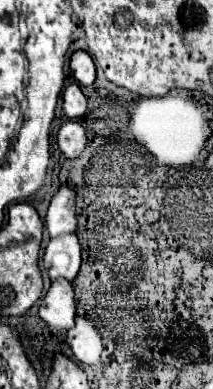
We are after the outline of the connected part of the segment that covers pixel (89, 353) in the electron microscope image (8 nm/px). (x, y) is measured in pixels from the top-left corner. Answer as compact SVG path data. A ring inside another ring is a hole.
M84 316L74 318L74 326L68 330L66 342L70 344L78 362L82 364L96 364L96 358L100 358L102 352L100 332Z

